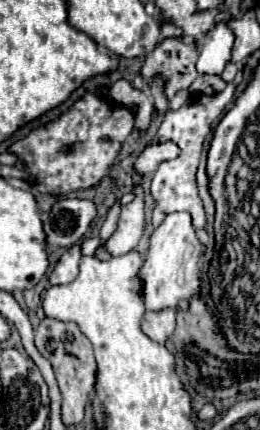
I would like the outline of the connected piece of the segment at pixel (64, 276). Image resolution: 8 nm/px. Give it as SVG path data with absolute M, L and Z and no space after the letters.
M79 245L69 247L61 255L61 259L57 261L57 265L55 265L55 269L53 269L51 277L49 277L51 285L71 283L77 277L77 273L79 273L79 261L81 261L81 249L79 249Z

